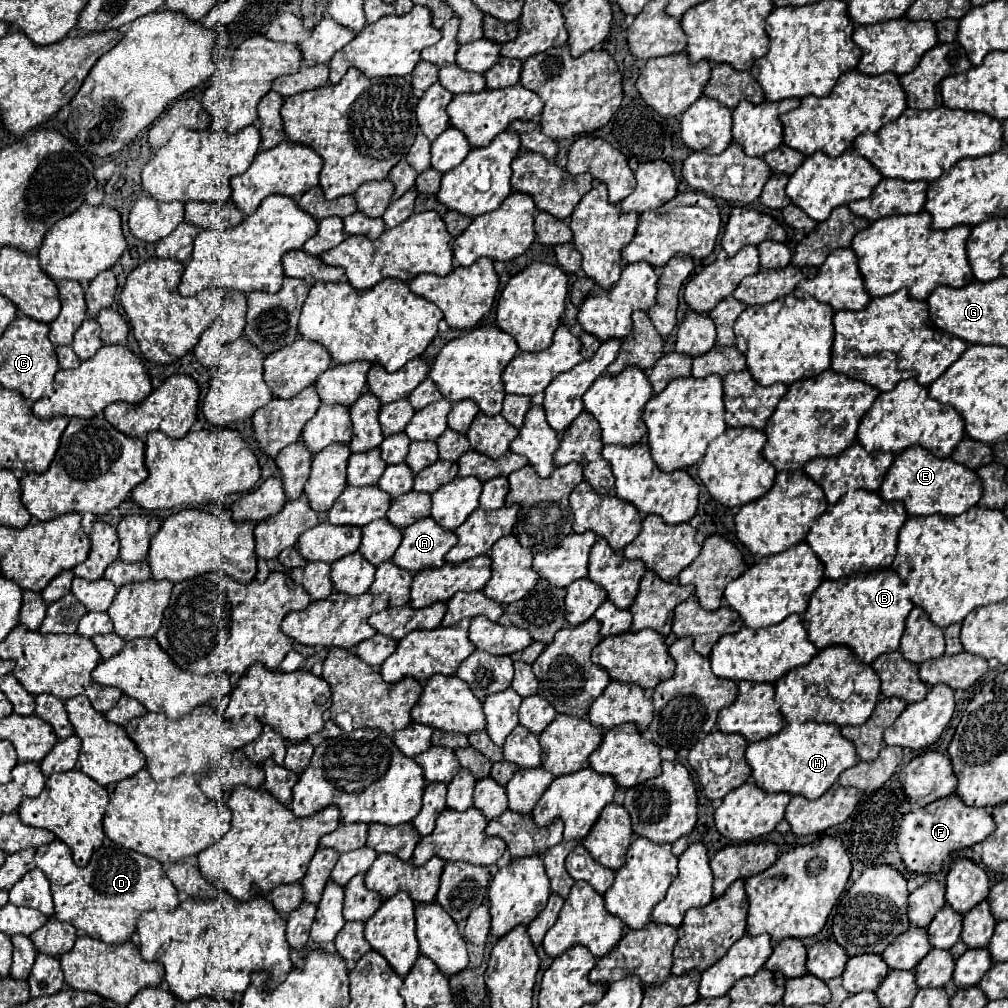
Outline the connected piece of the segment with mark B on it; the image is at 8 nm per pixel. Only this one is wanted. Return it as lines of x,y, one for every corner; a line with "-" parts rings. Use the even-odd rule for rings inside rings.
884,568
878,572
846,576
846,580
824,580
810,598
804,624
816,648
846,644
862,662
872,664
880,654
898,650
912,608
914,604
902,578
892,568

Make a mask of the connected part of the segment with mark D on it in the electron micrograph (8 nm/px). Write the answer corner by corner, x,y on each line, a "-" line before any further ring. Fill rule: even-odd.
54,840
36,850
34,856
38,868
48,876
52,896
54,896
54,916
58,920
72,922
82,934
98,938
108,944
122,944
132,938
136,930
136,918
144,910
164,910
170,912
178,906
178,890
170,884
162,864
142,856
140,852
130,852
114,842
104,842
90,858
90,864
80,868
72,860
70,848

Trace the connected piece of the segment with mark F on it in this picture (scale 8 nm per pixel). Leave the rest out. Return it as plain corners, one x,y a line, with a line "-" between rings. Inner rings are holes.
950,794
904,816
898,828
898,852
912,872
932,874
940,870
942,860
952,856
952,852
962,852
964,848
982,842
992,832
994,820
988,808
970,808
962,804
958,794

